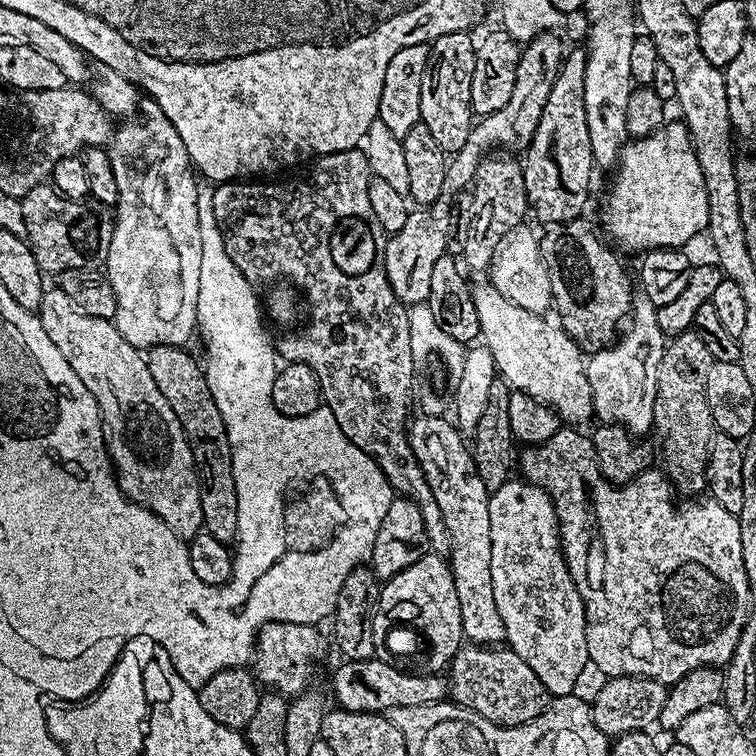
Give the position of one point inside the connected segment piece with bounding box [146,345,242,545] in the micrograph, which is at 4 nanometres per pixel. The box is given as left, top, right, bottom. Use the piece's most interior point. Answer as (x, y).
(179, 376)

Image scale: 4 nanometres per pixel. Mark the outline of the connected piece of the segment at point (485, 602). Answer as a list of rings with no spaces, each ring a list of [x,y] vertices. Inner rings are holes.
[[[420,414],[409,423],[406,431],[408,441],[414,450],[414,458],[422,466],[426,474],[426,482],[430,482],[430,490],[440,507],[444,525],[448,531],[448,546],[454,590],[458,594],[458,606],[462,610],[462,630],[465,641],[477,646],[496,646],[504,640],[502,614],[498,614],[498,605],[494,602],[494,582],[490,582],[490,506],[489,488],[484,479],[476,473],[476,464],[465,437],[451,419],[443,420],[440,414]]]

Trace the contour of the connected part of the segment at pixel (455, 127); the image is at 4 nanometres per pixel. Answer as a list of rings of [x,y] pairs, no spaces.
[[[468,32],[442,34],[437,40],[431,41],[426,62],[426,74],[422,74],[422,110],[420,123],[430,129],[430,134],[442,146],[446,154],[455,154],[466,146],[466,138],[470,138],[470,130],[474,123],[474,113],[470,102],[470,81],[474,78],[474,42]]]

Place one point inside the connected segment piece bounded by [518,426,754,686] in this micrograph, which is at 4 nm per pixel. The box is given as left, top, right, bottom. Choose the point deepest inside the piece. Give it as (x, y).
(665, 593)

